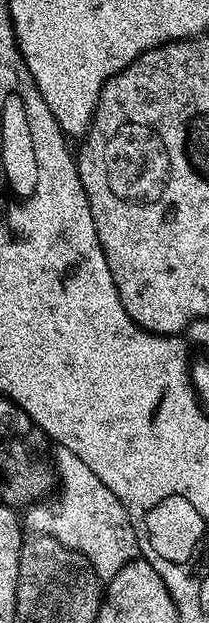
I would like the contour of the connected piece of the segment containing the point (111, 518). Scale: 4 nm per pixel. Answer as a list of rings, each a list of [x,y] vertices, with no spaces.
[[[61,445],[53,449],[53,466],[60,480],[58,495],[56,491],[25,508],[25,526],[31,532],[52,537],[68,549],[77,551],[88,560],[99,580],[108,581],[113,575],[120,573],[125,563],[139,554],[136,533],[132,529],[128,513],[124,505],[120,505],[116,493],[112,493],[112,489],[108,489],[108,485],[104,485],[104,481],[100,481],[100,477],[96,477],[96,473],[92,473],[92,469],[88,469],[88,465],[84,465],[84,461],[80,461],[80,457],[72,453],[72,449]]]

